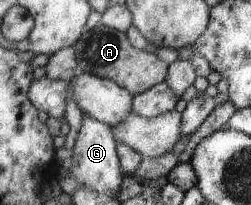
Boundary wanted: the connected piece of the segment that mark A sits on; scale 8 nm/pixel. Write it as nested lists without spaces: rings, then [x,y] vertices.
[[[100,23],[86,31],[74,47],[81,72],[114,80],[116,84],[130,90],[134,95],[143,94],[156,84],[165,82],[170,69],[170,65],[148,49],[134,48],[124,32]]]

